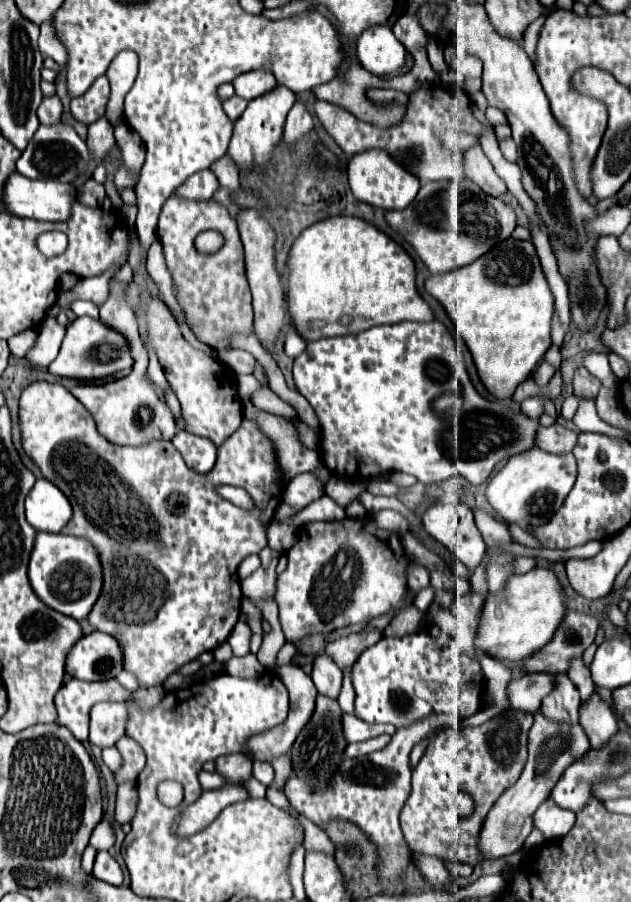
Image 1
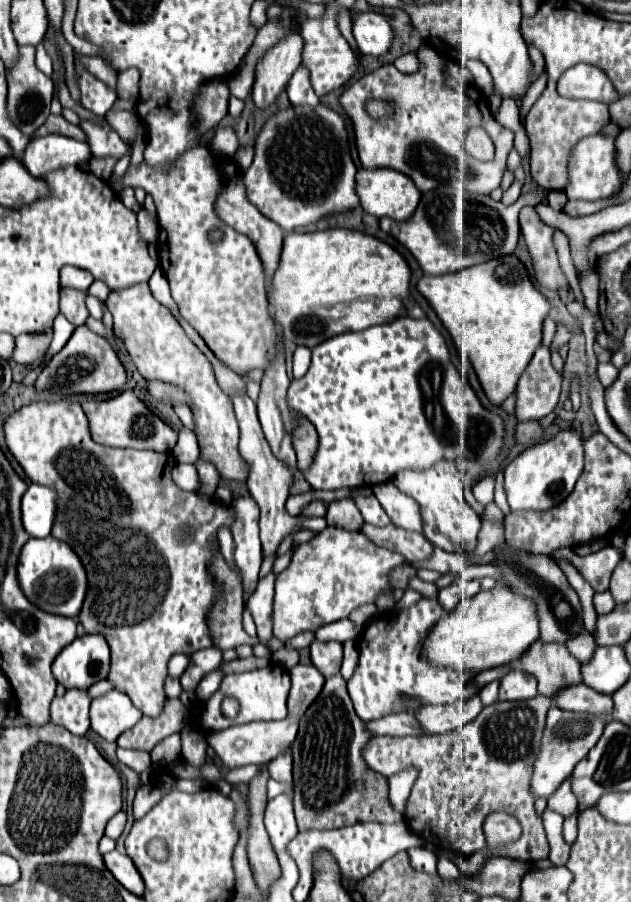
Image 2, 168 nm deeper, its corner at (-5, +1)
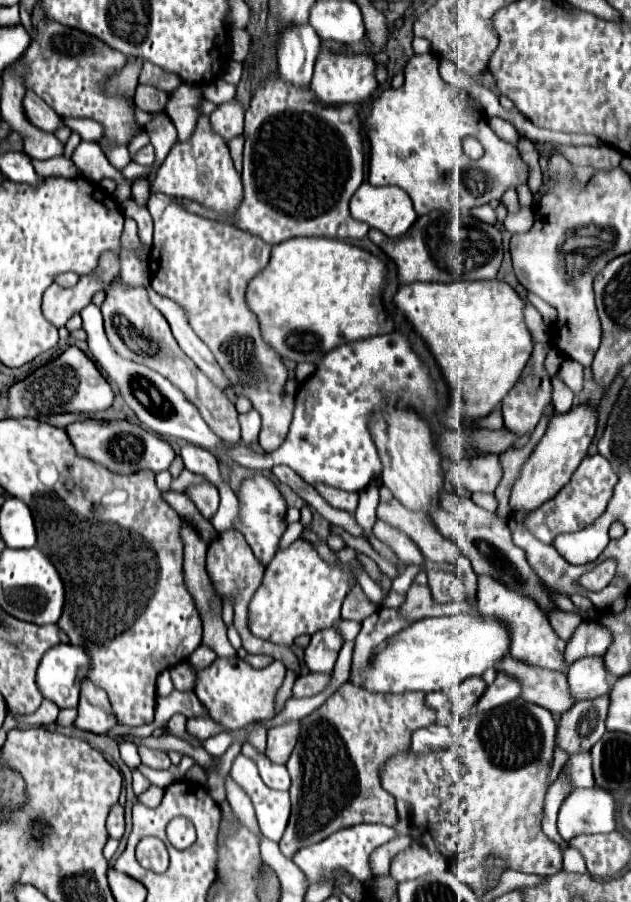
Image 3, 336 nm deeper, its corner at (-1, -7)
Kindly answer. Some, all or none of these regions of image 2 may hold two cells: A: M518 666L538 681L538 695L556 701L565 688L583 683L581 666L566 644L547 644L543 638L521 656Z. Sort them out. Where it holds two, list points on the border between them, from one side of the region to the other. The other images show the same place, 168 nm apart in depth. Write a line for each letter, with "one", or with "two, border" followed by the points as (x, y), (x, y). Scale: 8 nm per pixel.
A: one

